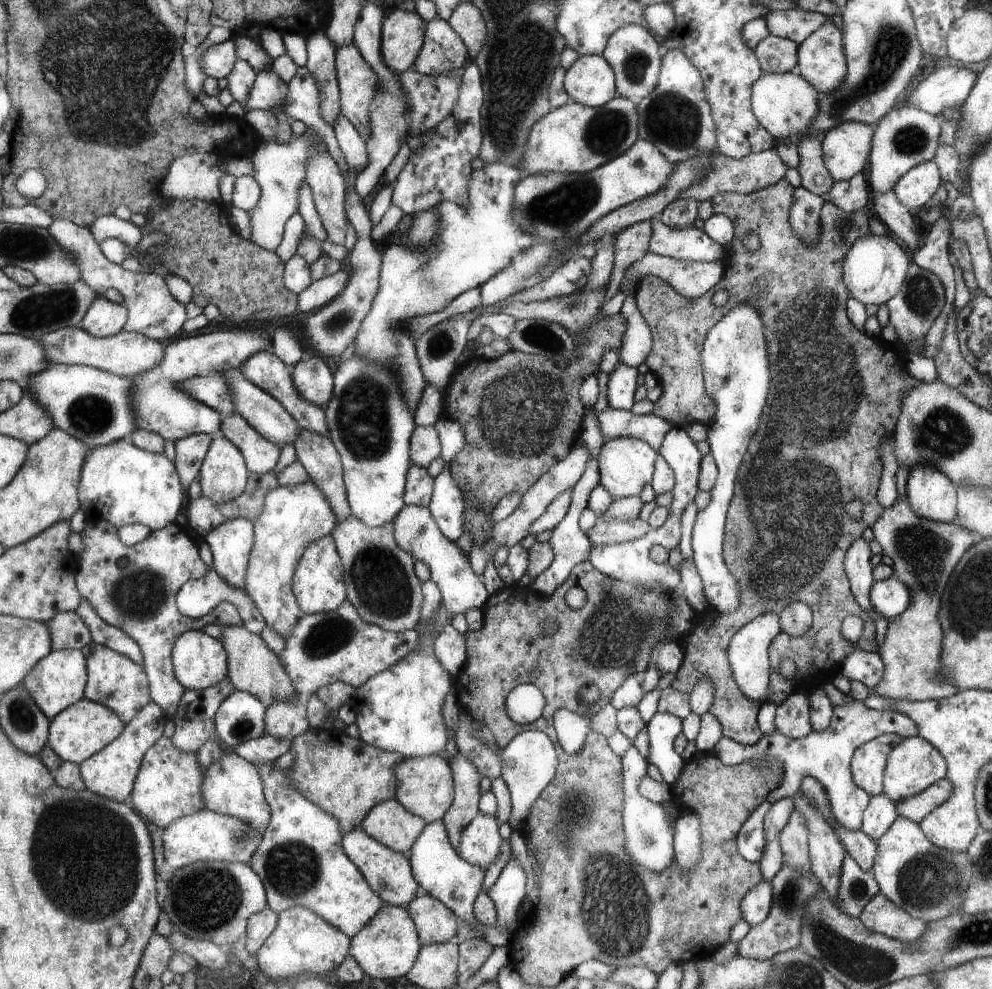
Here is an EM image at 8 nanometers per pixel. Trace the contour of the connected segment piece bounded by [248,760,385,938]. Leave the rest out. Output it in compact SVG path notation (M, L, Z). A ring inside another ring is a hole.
M276 760L270 762L260 762L257 765L260 769L261 780L264 782L265 798L269 802L273 812L272 822L263 832L261 844L257 853L248 862L251 868L261 877L265 884L267 895L267 908L280 914L294 906L304 906L340 928L346 936L353 938L358 935L366 924L373 920L379 911L384 907L380 894L374 892L372 886L361 874L361 870L350 861L343 849L344 840L341 824L336 817L326 812L325 809L318 808L304 793L298 792L297 785L290 777L289 768L278 768Z

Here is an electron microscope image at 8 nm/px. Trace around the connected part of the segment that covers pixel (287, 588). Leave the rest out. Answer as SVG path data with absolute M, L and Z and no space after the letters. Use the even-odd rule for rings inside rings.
M308 478L306 482L300 484L278 484L276 488L272 488L268 494L264 496L264 506L260 515L253 521L254 537L253 551L249 555L248 575L245 577L245 588L243 589L256 607L264 616L265 622L270 624L272 628L276 628L276 632L280 632L284 639L291 636L294 624L302 619L304 615L301 610L300 602L294 597L293 577L296 575L297 565L301 562L302 556L305 555L306 548L313 543L331 535L331 532L338 524L338 514L330 504L330 500L326 494L322 492L312 478Z

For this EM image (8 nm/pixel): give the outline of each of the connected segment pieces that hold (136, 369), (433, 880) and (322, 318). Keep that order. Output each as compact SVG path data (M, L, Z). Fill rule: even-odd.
M81 326L62 328L42 339L42 344L50 348L50 360L54 360L54 363L92 366L124 377L138 376L158 368L166 352L160 340L152 340L138 332L124 330L116 336L96 337Z
M442 819L432 823L428 822L425 831L422 832L421 837L408 854L412 862L414 877L421 885L422 892L436 897L438 901L452 909L458 918L464 918L470 924L477 922L473 907L478 894L482 891L482 882L487 868L472 866L460 858L458 851L448 839Z
M350 188L350 192L346 192L344 208L347 219L357 235L354 250L349 254L353 268L352 278L339 296L330 300L328 304L324 304L318 312L310 311L302 318L302 333L307 341L308 353L318 352L320 356L326 358L341 356L344 350L357 339L361 324L372 311L373 301L377 297L378 288L381 287L381 255L373 244L375 230L372 228L369 212L363 204L363 199L355 188Z

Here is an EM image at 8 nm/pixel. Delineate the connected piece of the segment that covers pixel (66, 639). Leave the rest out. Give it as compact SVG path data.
M67 611L50 620L54 632L54 651L65 649L86 649L94 643L94 632L80 612Z

